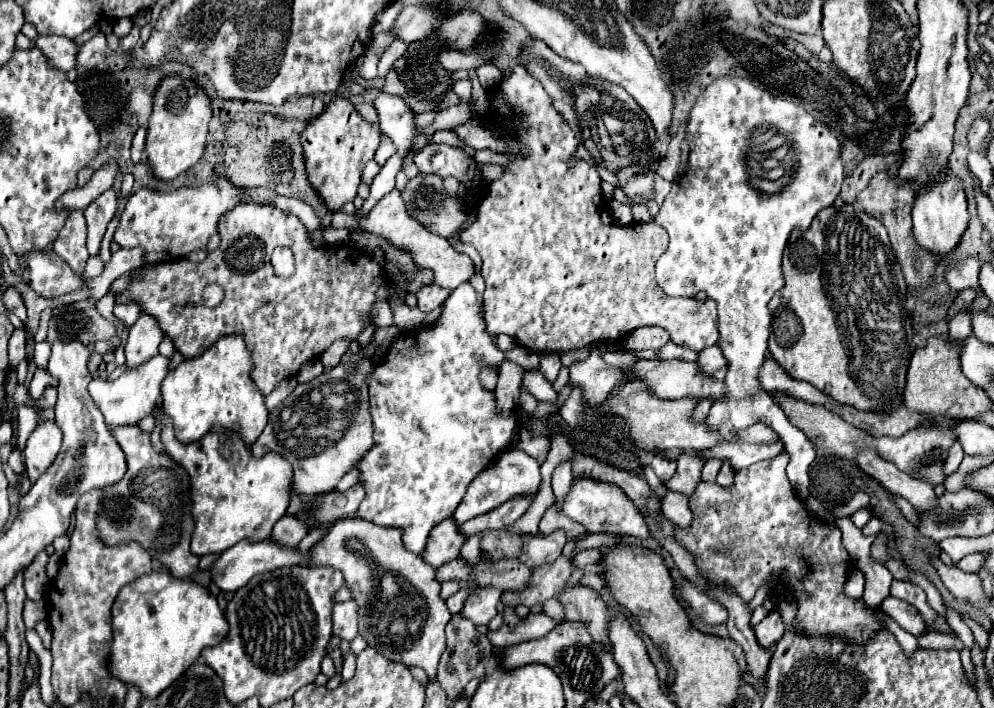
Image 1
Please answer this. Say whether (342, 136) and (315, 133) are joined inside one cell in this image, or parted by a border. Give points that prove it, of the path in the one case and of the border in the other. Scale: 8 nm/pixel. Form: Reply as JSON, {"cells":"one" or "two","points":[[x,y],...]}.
{"cells":"one","points":[[318,131]]}

